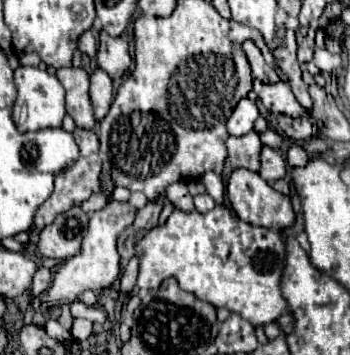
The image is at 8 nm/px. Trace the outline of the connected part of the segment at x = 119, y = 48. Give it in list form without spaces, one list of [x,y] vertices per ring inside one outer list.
[[[102,31],[96,61],[98,61],[98,67],[104,69],[112,79],[122,77],[132,63],[128,53],[128,43],[122,37],[114,39],[106,31]]]

